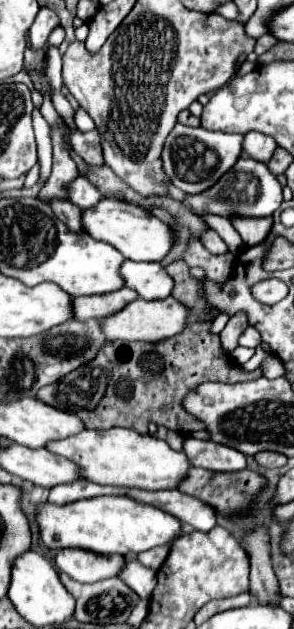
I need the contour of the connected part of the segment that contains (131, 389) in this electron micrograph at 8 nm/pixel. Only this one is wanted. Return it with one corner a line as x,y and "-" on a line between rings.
176,261
166,267
166,271
176,283
172,295
194,311
184,333
160,343
110,341
100,349
92,363
82,365
52,385
42,387
36,397
52,407
76,413
88,429
132,427
138,433
148,433
148,423
154,421
156,425
166,429
170,427
172,431
192,433
206,427
182,409
182,397
186,397
186,393
204,381
250,381
262,377
262,367
244,371
242,365
234,361
230,363
228,353
220,345
220,335
210,331
212,321
202,321
202,313
206,313
202,283
190,275
190,267
184,261

